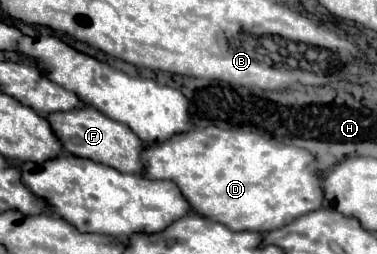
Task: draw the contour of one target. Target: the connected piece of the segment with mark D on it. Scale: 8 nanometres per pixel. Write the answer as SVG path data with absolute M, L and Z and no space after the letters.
M204 127L204 129L190 129L184 133L176 133L172 139L164 141L164 143L154 143L154 145L146 145L142 151L142 163L144 163L144 175L148 179L166 179L166 181L174 181L178 185L178 189L182 191L182 195L186 197L186 201L190 203L190 209L206 219L214 219L226 227L230 227L232 231L256 231L256 233L268 233L274 231L278 227L288 225L292 219L308 213L308 211L316 211L320 207L324 207L324 197L322 197L322 189L320 189L320 179L316 173L316 165L314 165L314 157L300 149L300 147L292 147L292 145L272 145L268 143L262 135L256 133L238 133L238 131L224 131L218 127Z

